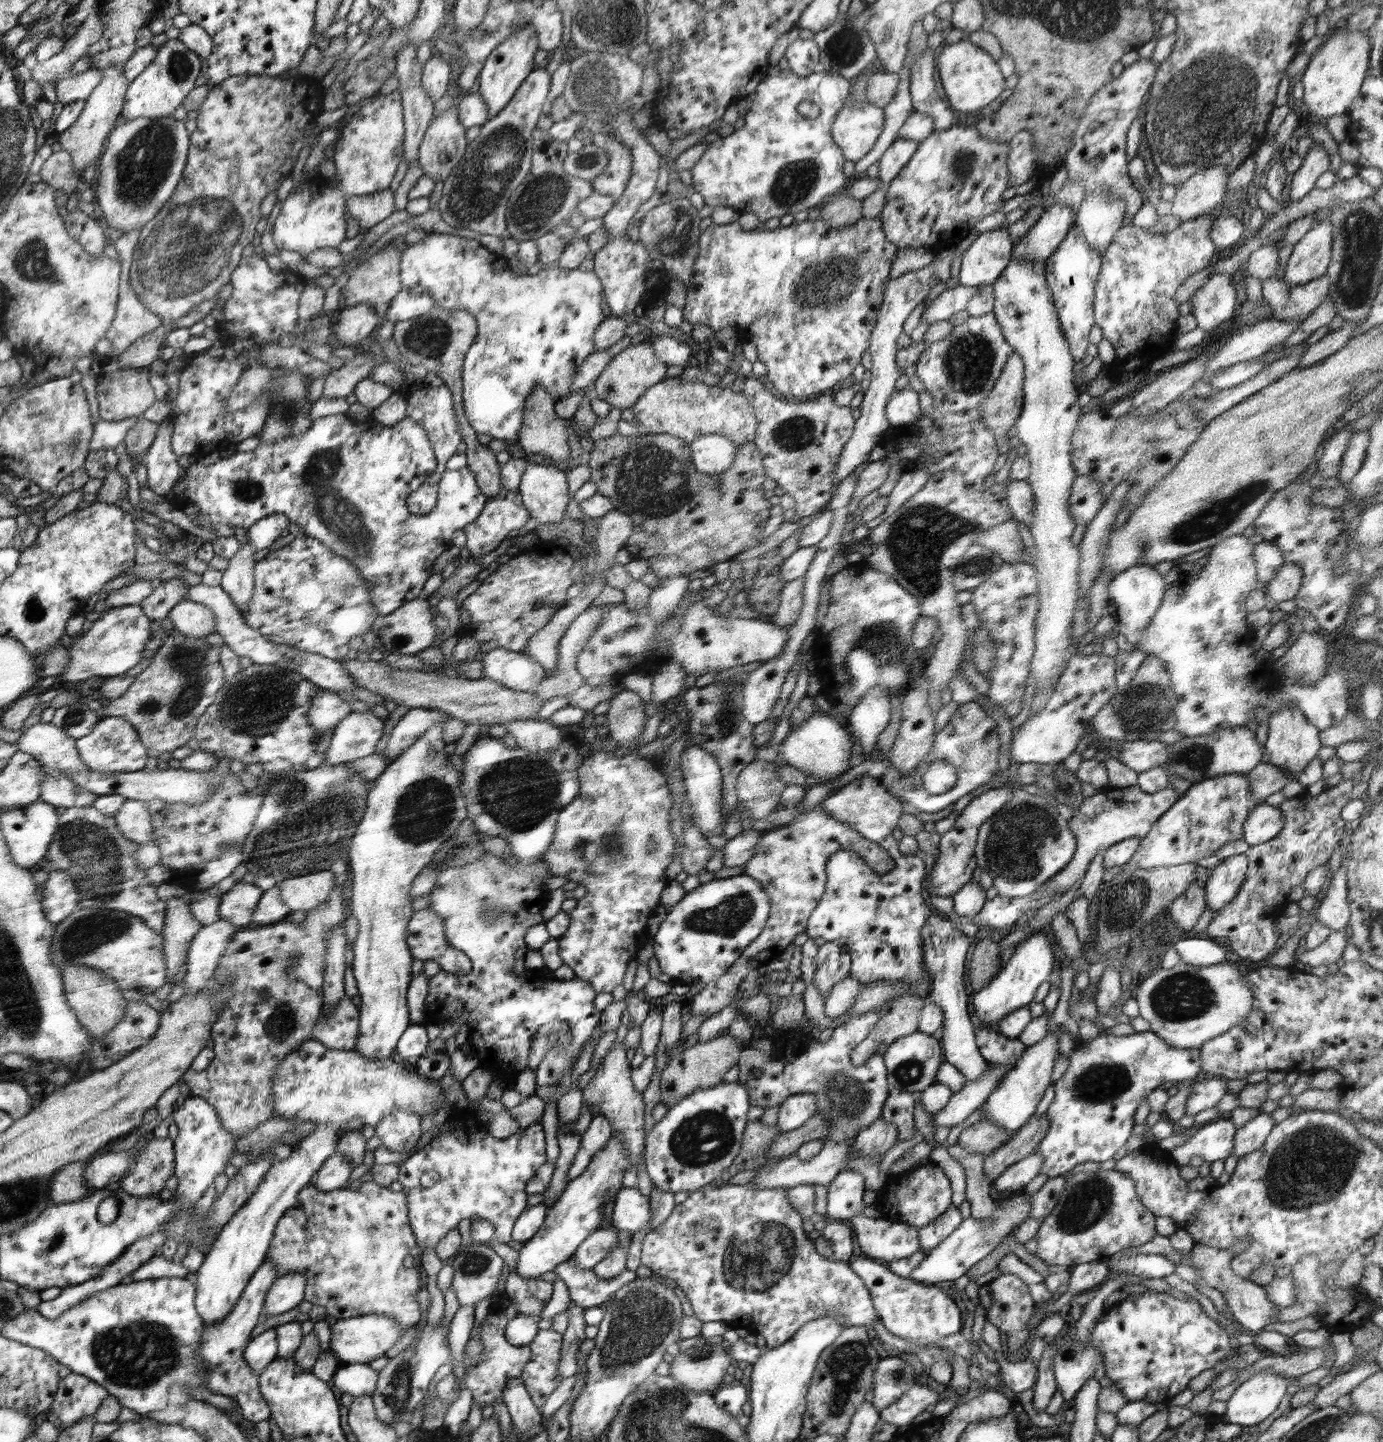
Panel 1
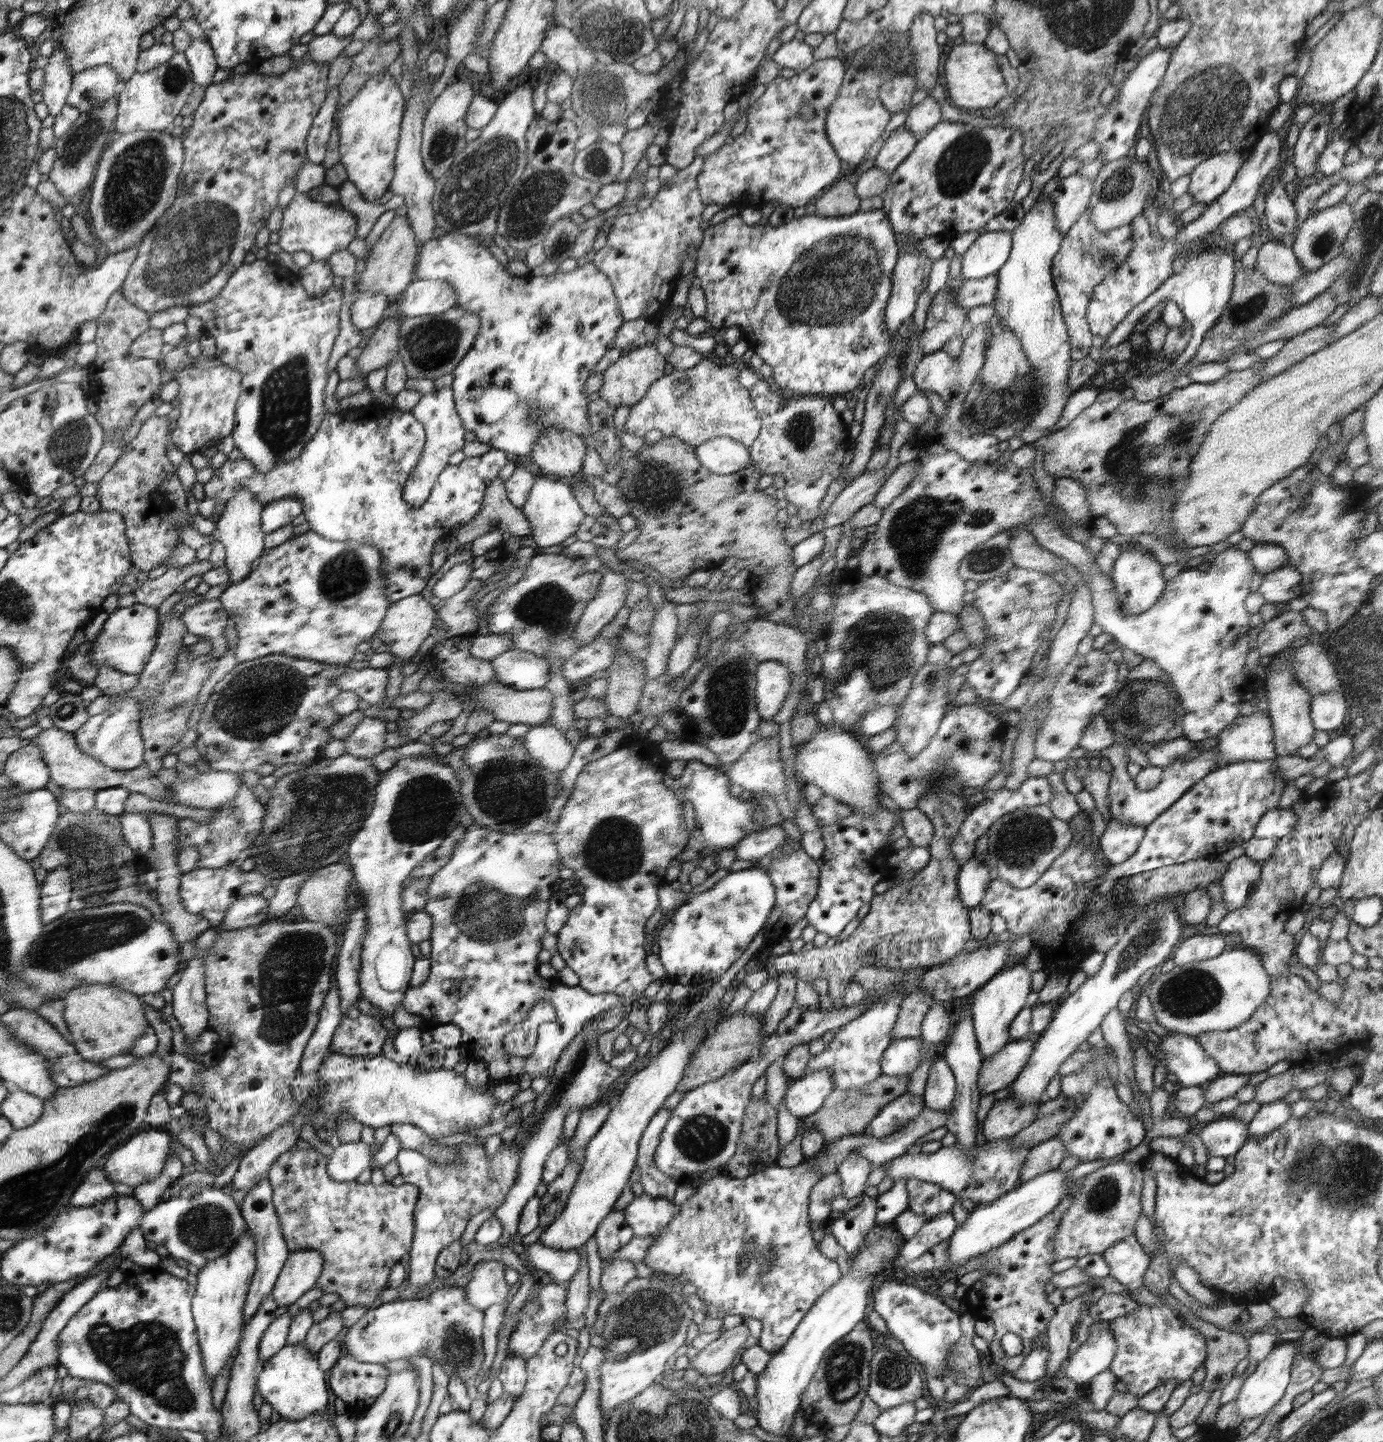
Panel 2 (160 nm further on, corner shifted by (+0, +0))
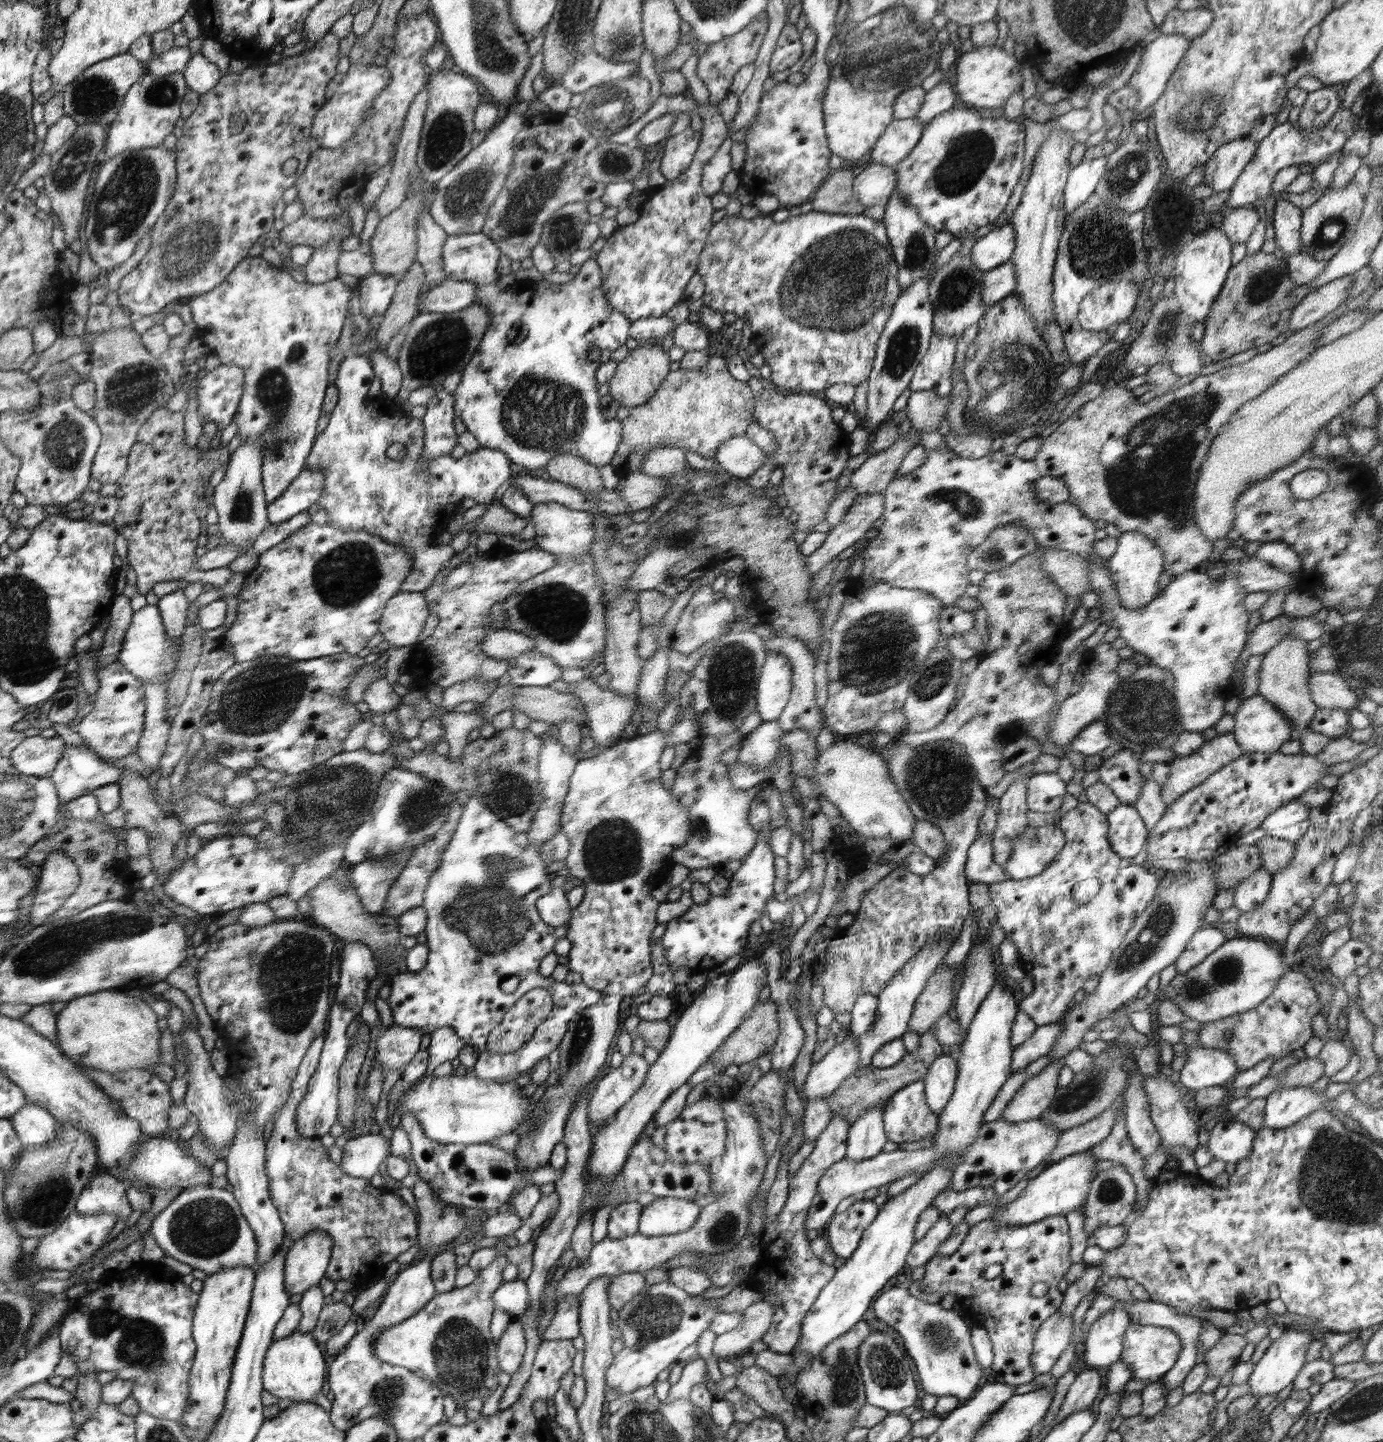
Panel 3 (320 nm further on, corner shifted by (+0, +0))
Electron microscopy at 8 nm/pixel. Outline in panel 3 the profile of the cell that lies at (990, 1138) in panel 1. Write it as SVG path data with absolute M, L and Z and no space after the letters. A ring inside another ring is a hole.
M1046 1066L1040 1074L1026 1079L1002 1114L1008 1122L1034 1120L1043 1116L1058 1091L1061 1066Z

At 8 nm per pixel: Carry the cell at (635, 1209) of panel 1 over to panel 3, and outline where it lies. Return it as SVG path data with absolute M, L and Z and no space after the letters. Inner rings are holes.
M657 1198L641 1212L638 1233L644 1236L666 1236L686 1232L696 1224L701 1207L694 1201Z

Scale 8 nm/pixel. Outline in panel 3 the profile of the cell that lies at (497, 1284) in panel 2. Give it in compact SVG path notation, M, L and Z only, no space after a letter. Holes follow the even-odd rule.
M522 1279L504 1282L492 1296L496 1308L505 1310L509 1315L519 1318L530 1305L528 1287Z

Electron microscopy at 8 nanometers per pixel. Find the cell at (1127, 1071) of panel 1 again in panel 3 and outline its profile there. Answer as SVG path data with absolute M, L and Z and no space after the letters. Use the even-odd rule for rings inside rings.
M1198 1046L1186 1048L1185 1053L1187 1060L1177 1078L1189 1090L1227 1087L1240 1072L1228 1052Z

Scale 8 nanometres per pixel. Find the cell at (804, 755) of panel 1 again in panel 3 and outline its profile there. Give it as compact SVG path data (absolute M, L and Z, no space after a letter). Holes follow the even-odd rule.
M838 740L820 751L815 762L816 785L842 814L844 821L866 838L890 838L894 846L912 841L914 813L892 780L887 762L877 750L870 751L846 740Z

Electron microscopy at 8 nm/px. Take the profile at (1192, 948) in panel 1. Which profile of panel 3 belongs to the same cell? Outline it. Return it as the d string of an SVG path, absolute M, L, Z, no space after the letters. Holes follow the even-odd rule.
M1218 927L1200 929L1188 941L1186 950L1175 962L1177 972L1184 973L1200 964L1209 954L1212 954L1226 938Z

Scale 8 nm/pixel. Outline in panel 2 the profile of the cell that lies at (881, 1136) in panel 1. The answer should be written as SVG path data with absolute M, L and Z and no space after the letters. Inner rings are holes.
M908 1092L898 1096L896 1100L892 1100L887 1106L872 1119L872 1122L865 1128L864 1134L872 1135L876 1138L882 1138L902 1130L911 1120L916 1120L916 1117L924 1110L923 1096L913 1096Z

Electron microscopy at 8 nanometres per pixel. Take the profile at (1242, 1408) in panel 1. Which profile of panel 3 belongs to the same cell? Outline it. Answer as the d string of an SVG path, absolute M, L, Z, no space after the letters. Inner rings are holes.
M1284 1328L1281 1336L1271 1342L1262 1358L1254 1365L1252 1374L1247 1380L1250 1385L1249 1393L1260 1399L1284 1390L1307 1363L1305 1355L1312 1341L1312 1332L1308 1329Z

